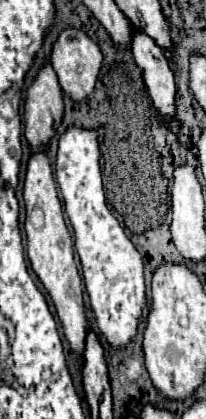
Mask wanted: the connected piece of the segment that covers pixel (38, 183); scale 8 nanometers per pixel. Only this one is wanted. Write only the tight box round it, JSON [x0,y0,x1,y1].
[23,153,87,365]

